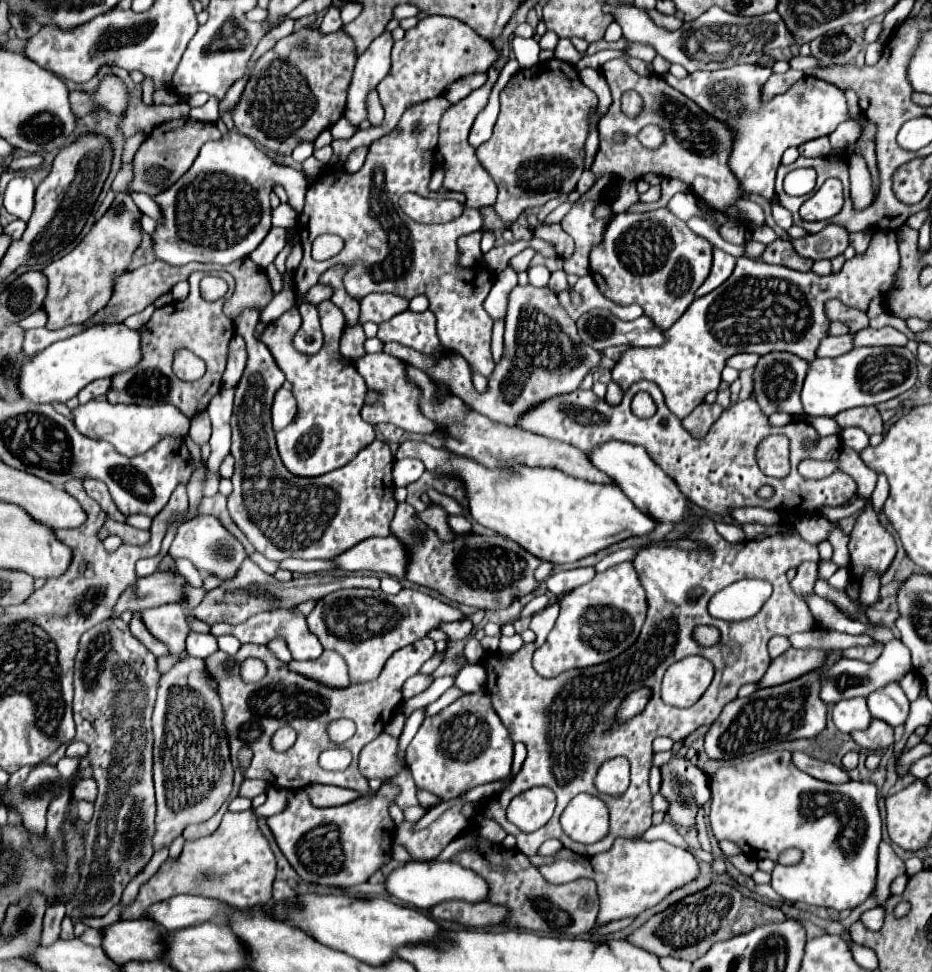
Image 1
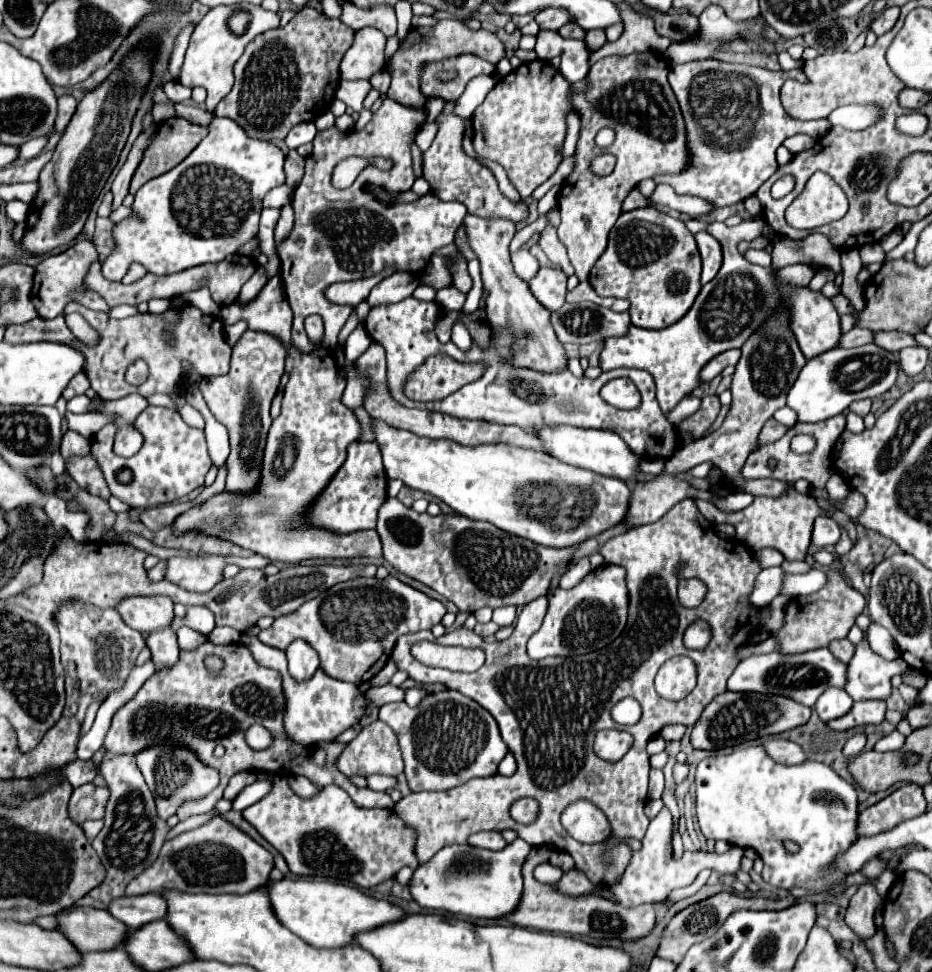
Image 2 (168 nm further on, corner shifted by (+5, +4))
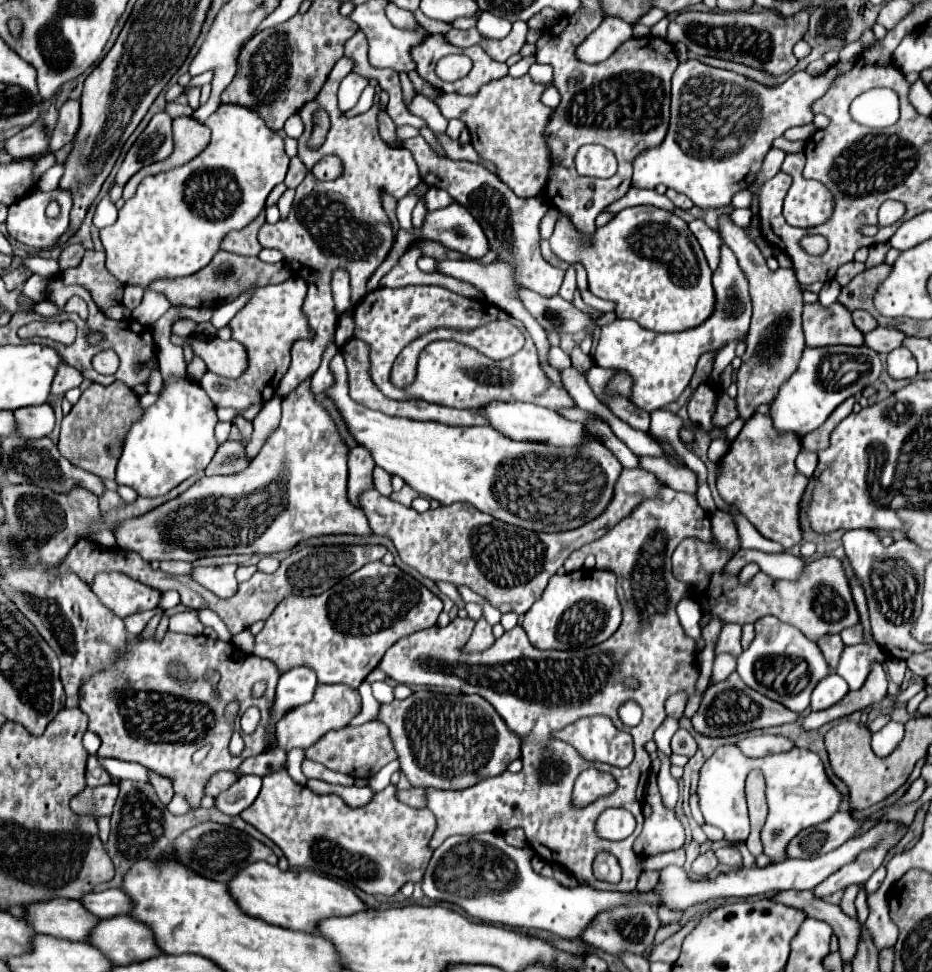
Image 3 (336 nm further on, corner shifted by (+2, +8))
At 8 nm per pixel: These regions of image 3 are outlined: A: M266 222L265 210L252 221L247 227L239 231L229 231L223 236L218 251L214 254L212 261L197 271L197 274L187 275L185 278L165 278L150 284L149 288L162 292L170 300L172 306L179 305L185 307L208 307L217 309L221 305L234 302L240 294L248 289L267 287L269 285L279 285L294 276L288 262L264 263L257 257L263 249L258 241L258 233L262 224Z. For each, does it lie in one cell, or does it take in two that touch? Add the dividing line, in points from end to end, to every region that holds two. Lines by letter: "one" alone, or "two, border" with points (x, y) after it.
A: two, border (221, 250), (239, 254), (256, 256)

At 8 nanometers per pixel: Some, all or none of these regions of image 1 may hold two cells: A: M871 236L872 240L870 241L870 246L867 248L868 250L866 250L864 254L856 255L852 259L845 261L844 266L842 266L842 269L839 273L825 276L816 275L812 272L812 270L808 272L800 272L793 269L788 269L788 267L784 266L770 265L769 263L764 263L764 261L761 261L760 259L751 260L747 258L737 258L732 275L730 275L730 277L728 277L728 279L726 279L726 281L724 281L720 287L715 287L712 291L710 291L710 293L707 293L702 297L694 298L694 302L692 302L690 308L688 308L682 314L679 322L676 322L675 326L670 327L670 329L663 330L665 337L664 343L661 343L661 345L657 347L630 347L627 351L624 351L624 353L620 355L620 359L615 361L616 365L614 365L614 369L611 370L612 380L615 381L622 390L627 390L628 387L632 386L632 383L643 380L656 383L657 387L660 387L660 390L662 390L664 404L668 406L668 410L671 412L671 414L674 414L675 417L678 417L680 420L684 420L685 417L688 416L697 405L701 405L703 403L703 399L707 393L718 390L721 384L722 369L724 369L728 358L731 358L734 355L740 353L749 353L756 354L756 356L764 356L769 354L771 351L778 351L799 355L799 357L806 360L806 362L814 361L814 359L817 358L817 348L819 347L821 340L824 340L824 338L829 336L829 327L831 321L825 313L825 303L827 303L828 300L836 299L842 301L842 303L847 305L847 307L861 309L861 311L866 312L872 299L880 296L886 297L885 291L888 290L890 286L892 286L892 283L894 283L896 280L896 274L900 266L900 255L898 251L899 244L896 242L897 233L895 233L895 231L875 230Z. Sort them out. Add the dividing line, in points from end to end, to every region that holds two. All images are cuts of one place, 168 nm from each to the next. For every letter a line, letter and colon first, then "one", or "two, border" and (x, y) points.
A: one

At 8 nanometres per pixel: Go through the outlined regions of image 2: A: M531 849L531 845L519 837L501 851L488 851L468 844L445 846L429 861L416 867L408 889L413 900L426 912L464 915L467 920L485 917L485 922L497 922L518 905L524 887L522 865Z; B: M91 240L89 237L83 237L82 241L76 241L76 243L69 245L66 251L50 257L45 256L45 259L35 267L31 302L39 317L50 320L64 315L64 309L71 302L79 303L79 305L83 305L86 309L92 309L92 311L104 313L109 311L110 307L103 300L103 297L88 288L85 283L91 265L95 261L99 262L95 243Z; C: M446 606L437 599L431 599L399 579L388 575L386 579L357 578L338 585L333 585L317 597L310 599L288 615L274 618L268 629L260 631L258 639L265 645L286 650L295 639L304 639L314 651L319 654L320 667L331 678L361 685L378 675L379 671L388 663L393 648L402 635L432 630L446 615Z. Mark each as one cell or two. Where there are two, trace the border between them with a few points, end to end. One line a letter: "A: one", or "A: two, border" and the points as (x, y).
A: one
B: one
C: one

